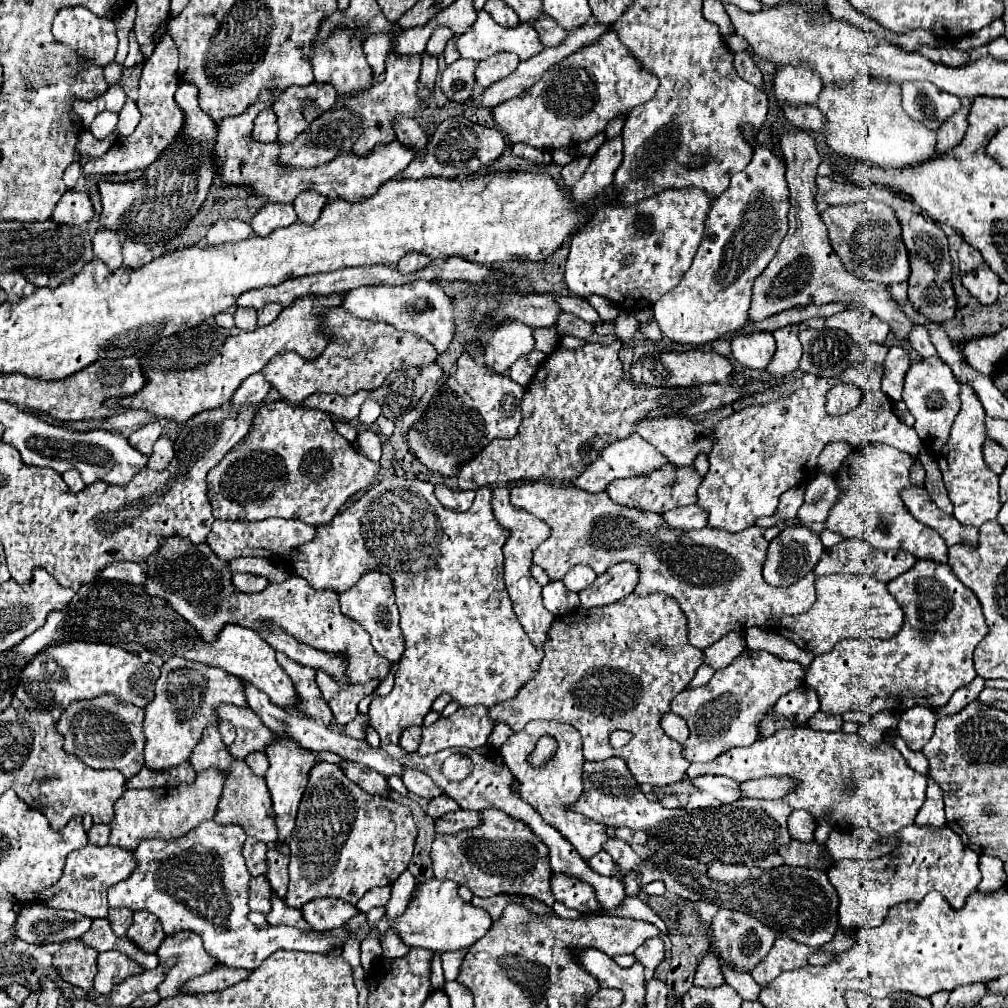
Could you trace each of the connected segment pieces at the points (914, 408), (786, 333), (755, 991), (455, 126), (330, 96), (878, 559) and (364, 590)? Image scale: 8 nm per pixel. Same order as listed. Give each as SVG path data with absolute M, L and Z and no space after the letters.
M937 355L913 361L905 377L903 401L911 411L911 415L915 417L915 431L921 437L923 445L933 451L939 451L947 443L953 427L953 419L961 407L959 383L955 375L951 375L951 369L947 367L947 363L943 363Z
M793 325L773 331L773 337L777 341L777 351L767 367L769 375L785 377L785 375L791 375L795 369L799 369L801 343L797 335L799 335L799 329Z
M719 959L719 963L721 963L721 967L723 967L723 977L725 977L725 981L741 995L741 999L751 999L751 1001L759 999L761 987L755 983L755 979L753 979L749 973L737 973L737 971L731 971L729 967L723 965L721 959Z
M465 117L445 119L431 135L425 159L413 159L407 169L401 171L403 179L419 179L419 177L463 177L471 173L479 173L485 167L491 167L505 151L503 135L493 127L483 127L471 123Z
M309 83L305 87L295 85L283 91L273 103L279 125L277 143L291 143L299 133L307 131L319 115L329 111L335 101L337 91L327 83Z
M845 539L841 541L839 545L831 547L831 549L825 549L817 567L815 567L815 573L817 575L831 575L831 573L863 573L863 575L871 575L883 583L889 583L893 577L909 571L911 567L915 565L915 557L913 555L907 555L907 551L877 551L873 549L867 541L861 541L861 539Z
M369 571L359 579L359 583L339 595L341 611L363 625L363 629L371 635L371 643L379 655L389 659L391 663L397 663L403 655L403 633L399 629L399 613L395 609L395 597L393 597L393 585L389 575L381 571Z

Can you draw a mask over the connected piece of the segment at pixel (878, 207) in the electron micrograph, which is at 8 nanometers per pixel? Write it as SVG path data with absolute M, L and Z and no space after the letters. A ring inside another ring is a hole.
M865 199L861 203L843 205L843 207L825 207L821 219L829 229L829 241L845 269L859 279L869 279L877 283L901 283L909 277L909 259L907 249L899 235L899 223L895 213L885 203Z

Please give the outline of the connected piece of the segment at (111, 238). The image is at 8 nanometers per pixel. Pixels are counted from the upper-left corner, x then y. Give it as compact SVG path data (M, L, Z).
M101 229L93 235L93 257L105 263L111 271L121 267L123 255L121 255L121 243L119 237L113 231Z

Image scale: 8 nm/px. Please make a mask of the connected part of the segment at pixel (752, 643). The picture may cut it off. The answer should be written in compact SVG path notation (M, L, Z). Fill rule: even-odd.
M759 627L747 629L747 649L769 651L781 659L791 659L791 661L797 661L805 667L809 667L813 661L813 657L809 655L807 649L797 647L795 643L791 643L789 639L785 639L783 635L779 635L775 631L759 629Z

